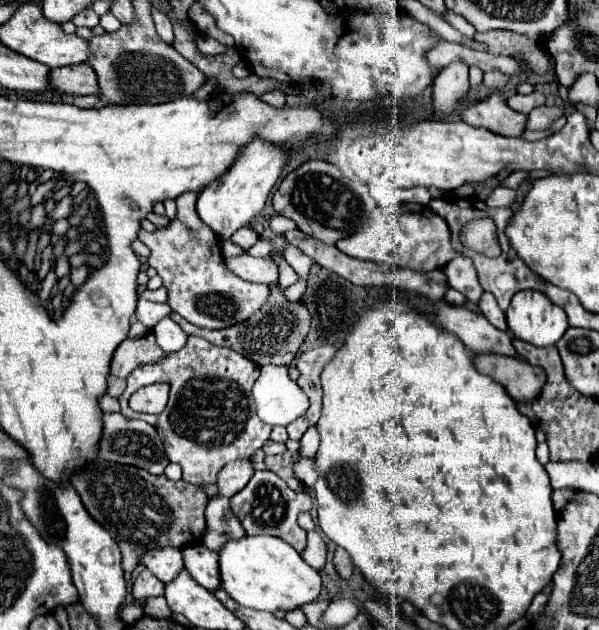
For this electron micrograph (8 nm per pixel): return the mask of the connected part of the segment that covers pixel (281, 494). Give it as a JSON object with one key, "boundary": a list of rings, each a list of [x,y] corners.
{"boundary":[[[257,470],[249,484],[231,498],[231,508],[241,520],[247,534],[271,534],[283,538],[297,552],[307,546],[307,532],[297,524],[299,512],[311,510],[311,496],[307,492],[293,492],[277,474],[269,470]]]}

